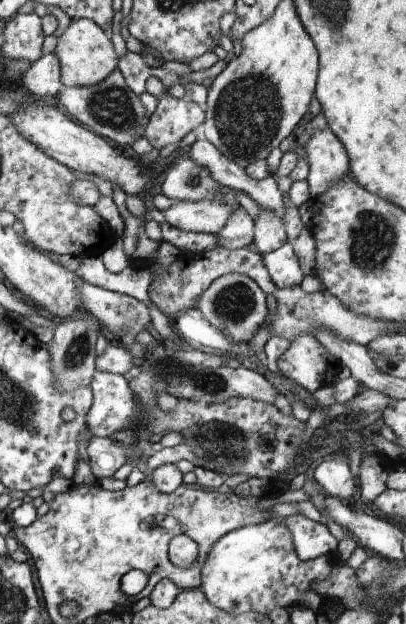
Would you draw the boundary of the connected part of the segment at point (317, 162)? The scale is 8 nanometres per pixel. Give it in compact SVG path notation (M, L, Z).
M329 128L313 133L304 149L310 162L306 180L312 199L323 195L350 174L347 150Z

